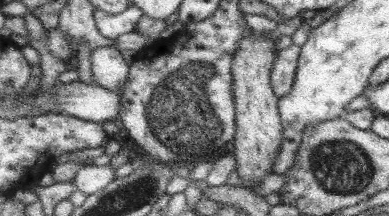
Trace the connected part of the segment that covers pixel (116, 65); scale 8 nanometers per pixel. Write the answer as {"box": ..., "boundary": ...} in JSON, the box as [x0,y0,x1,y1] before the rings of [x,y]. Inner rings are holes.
{"box":[90,48,131,92],"boundary":[[[97,48],[90,56],[92,60],[92,78],[98,85],[109,90],[123,92],[131,66],[125,63],[120,51],[115,48]]]}

